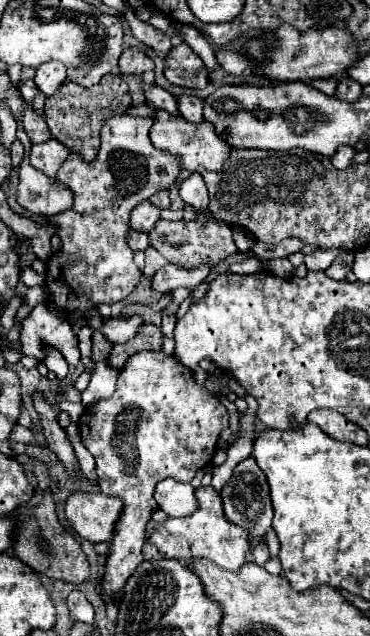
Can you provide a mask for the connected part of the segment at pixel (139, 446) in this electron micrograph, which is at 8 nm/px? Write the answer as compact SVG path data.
M146 351L136 353L134 357L130 357L130 361L126 361L126 365L120 371L114 395L86 407L78 427L82 443L96 459L96 475L102 493L120 497L124 503L122 515L114 525L114 537L110 541L110 551L102 577L102 593L110 597L114 603L118 603L124 595L126 581L144 561L142 545L146 541L146 523L150 519L150 513L158 509L156 501L152 499L154 485L166 477L190 483L196 471L204 469L212 461L220 439L220 431L228 427L228 409L216 395L210 395L202 385L196 385L192 371L186 369L176 357L168 357L160 351Z

